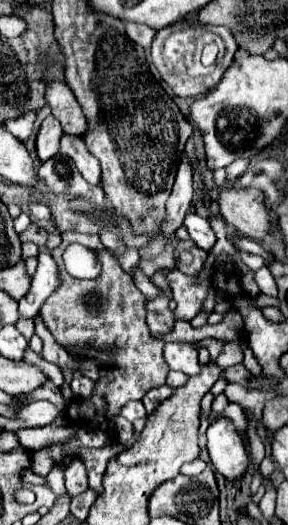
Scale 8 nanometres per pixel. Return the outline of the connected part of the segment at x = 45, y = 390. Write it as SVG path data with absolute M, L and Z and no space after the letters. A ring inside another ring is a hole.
M47 381L43 387L35 389L35 391L31 393L31 397L27 397L27 399L21 399L21 397L17 397L17 401L19 401L21 405L29 405L29 403L33 403L33 401L39 401L39 399L51 401L53 405L57 405L57 409L59 409L61 413L65 413L65 409L67 409L67 401L65 401L65 397L61 395L61 389L57 389L57 387L53 385L53 381Z

